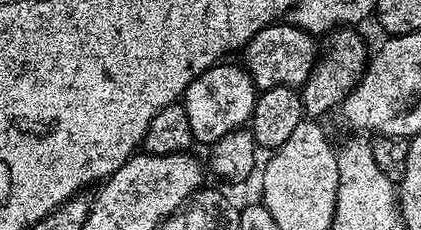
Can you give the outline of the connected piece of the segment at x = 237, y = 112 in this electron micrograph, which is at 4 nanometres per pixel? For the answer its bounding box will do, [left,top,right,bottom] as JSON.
[183,62,259,146]

